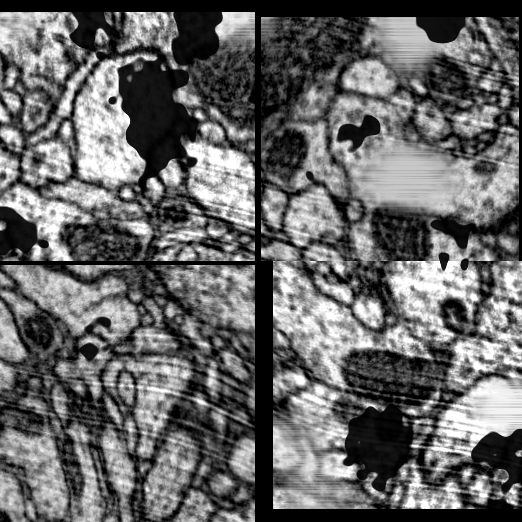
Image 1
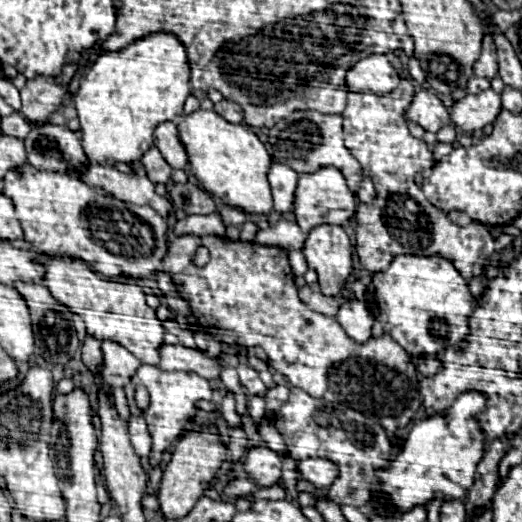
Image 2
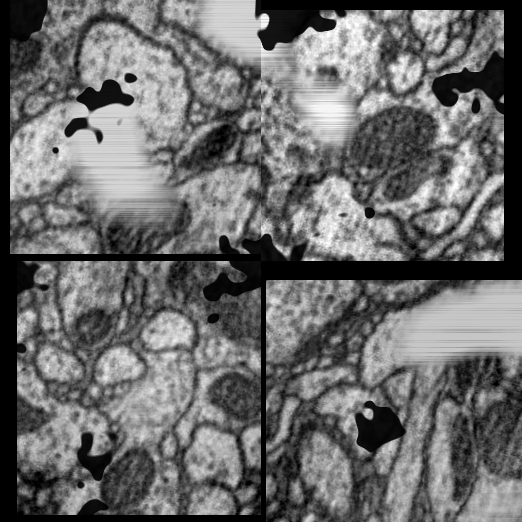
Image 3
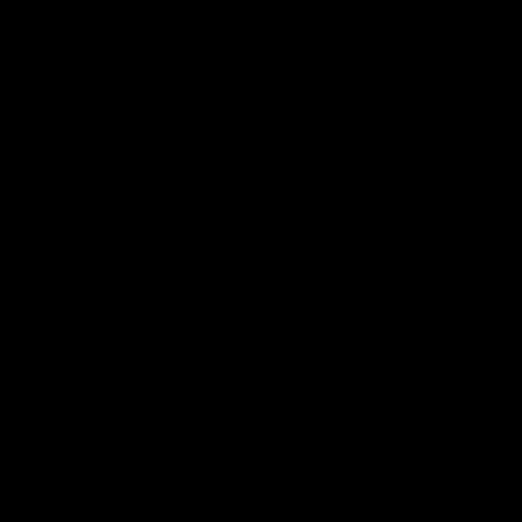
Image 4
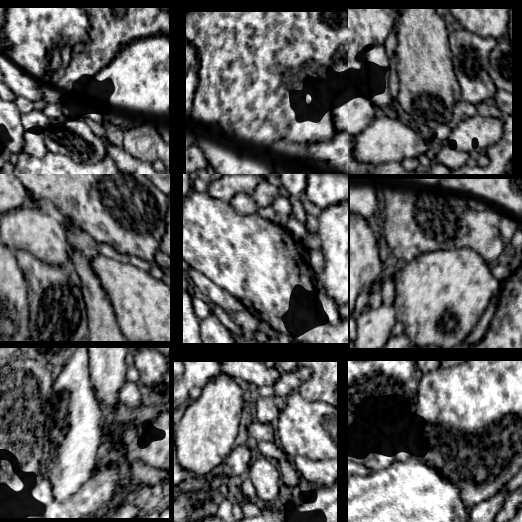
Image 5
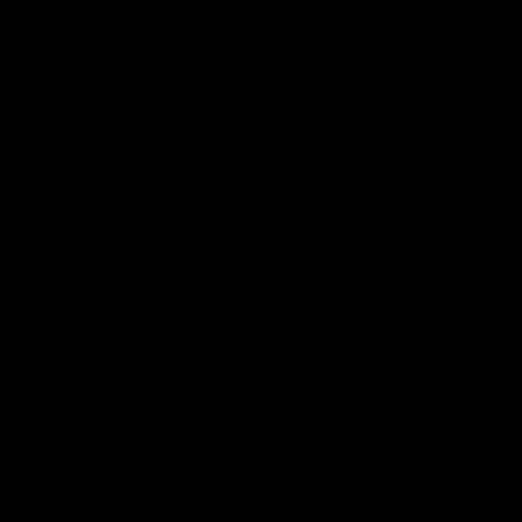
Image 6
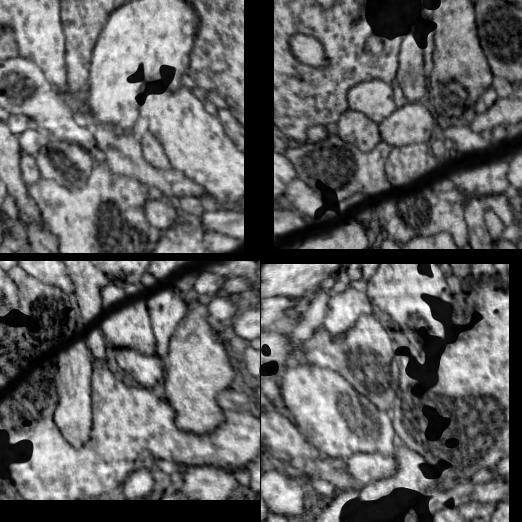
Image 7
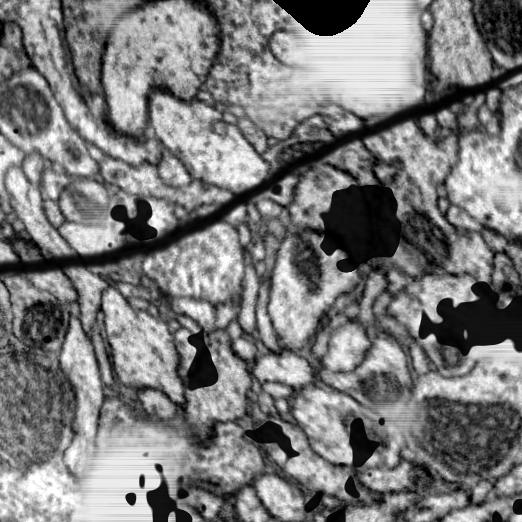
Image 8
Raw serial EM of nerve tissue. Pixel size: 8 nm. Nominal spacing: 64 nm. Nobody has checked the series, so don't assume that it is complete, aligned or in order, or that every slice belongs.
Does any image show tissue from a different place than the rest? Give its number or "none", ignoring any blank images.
none

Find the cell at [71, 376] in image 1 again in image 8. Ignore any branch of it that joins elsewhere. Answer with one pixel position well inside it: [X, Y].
[157, 404]

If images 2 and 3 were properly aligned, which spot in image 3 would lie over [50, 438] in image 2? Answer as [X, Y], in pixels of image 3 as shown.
[475, 456]

